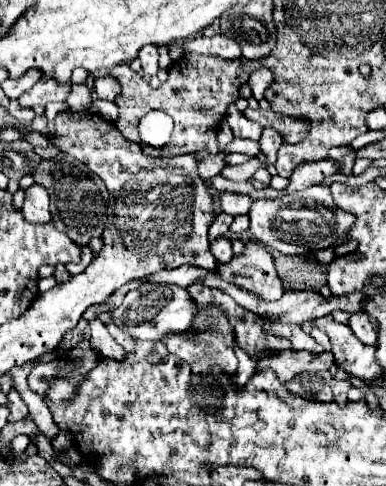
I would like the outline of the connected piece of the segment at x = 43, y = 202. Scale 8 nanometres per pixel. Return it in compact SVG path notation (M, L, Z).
M35 184L25 190L25 204L21 208L25 220L33 224L47 224L51 222L51 212L49 212L49 194L43 186Z

